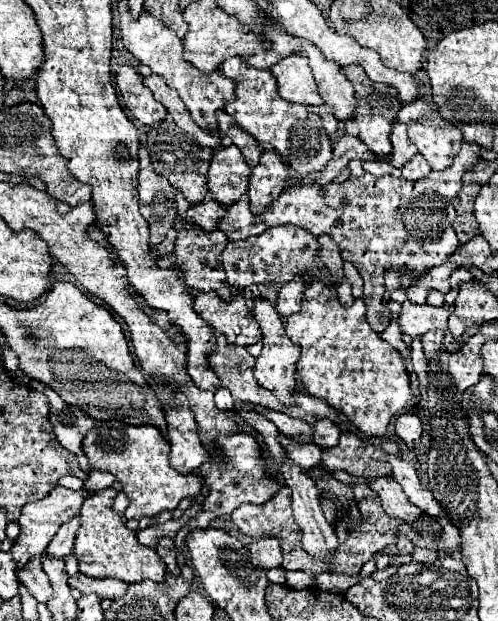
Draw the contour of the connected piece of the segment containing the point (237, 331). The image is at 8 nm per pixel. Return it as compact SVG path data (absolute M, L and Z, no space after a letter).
M200 291L200 293L196 293L194 309L202 315L202 319L210 327L214 327L218 333L224 333L232 345L254 345L262 339L260 325L256 319L252 319L252 311L246 306L243 291L237 291L233 296L235 296L233 301L226 302L222 301L214 291L210 291L210 293Z

